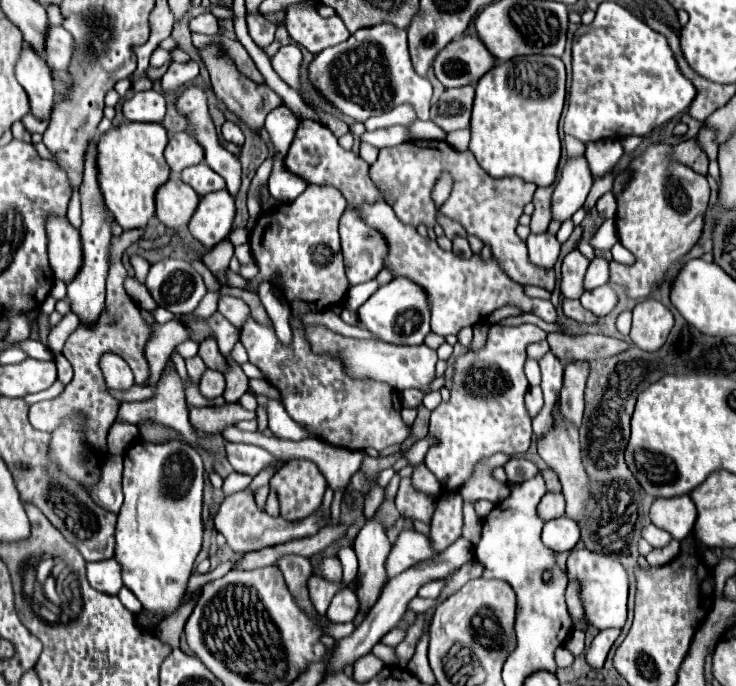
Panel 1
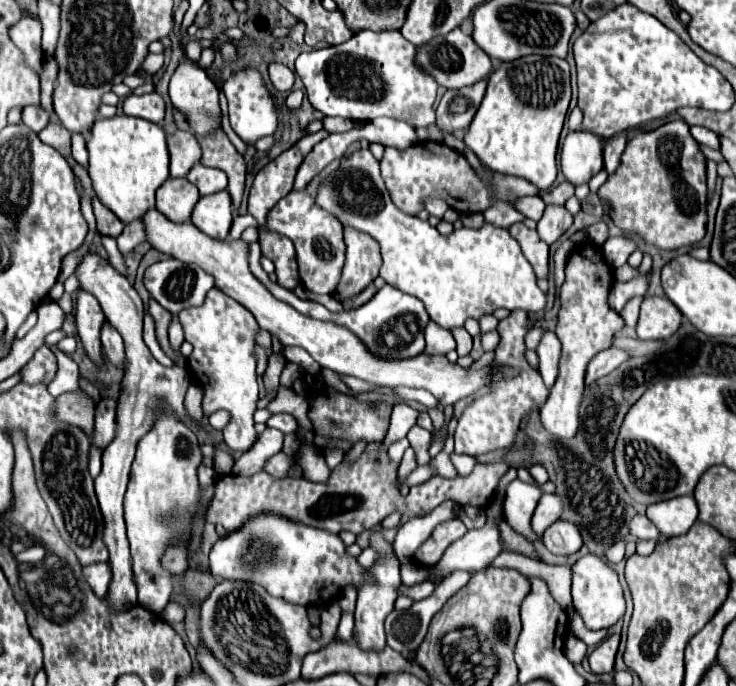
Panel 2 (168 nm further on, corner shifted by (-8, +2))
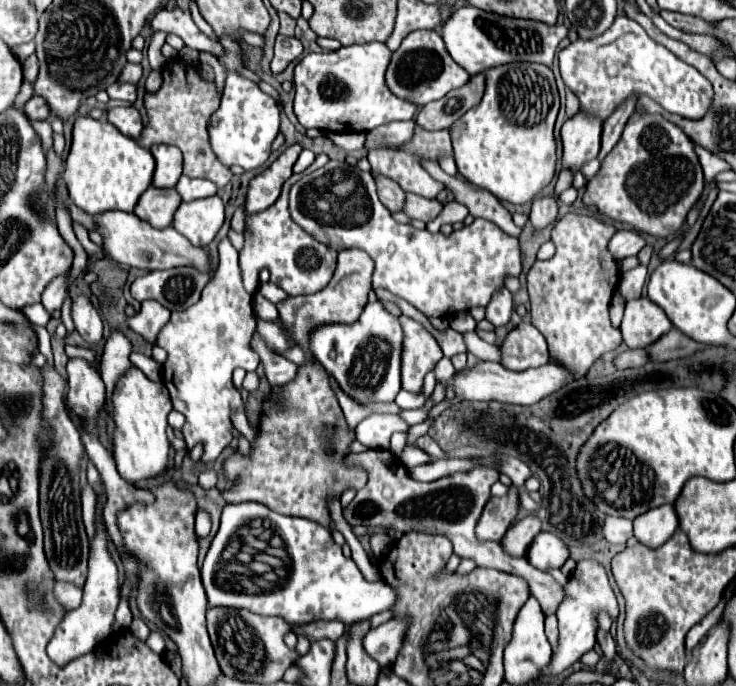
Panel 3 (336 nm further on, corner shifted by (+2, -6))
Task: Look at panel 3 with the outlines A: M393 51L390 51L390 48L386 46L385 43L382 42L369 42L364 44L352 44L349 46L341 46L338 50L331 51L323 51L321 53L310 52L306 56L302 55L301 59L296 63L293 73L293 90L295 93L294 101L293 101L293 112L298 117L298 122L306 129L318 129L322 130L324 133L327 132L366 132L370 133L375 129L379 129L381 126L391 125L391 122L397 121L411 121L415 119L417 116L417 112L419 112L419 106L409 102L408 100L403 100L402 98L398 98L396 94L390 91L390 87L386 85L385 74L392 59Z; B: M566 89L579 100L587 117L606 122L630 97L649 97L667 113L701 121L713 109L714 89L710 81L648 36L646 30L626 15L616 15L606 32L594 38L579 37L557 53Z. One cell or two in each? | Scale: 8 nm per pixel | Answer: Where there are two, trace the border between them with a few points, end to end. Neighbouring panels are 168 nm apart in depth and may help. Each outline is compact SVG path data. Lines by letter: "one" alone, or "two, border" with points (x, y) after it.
A: one
B: one

